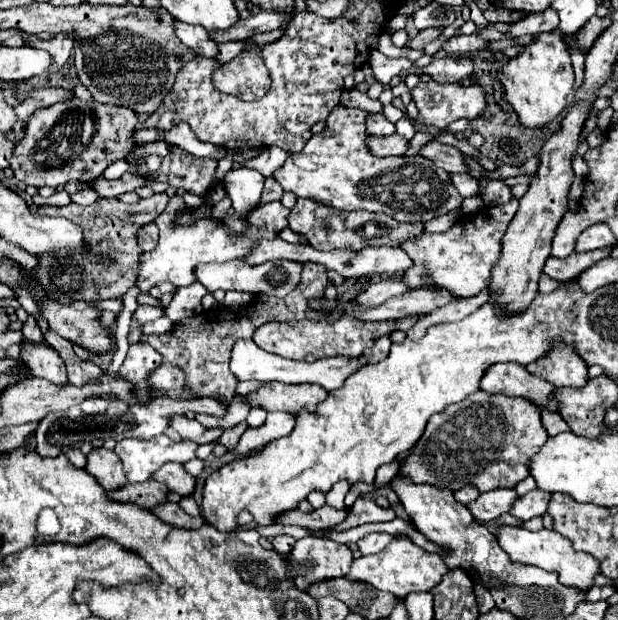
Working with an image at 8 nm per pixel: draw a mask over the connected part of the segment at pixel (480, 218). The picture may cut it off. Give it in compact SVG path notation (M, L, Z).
M511 199L499 207L483 207L473 215L463 215L447 233L421 233L405 239L399 247L413 259L413 267L403 275L403 281L417 289L423 279L431 279L439 287L447 289L457 299L479 295L487 289L491 267L501 257L501 237L517 213L517 199Z

